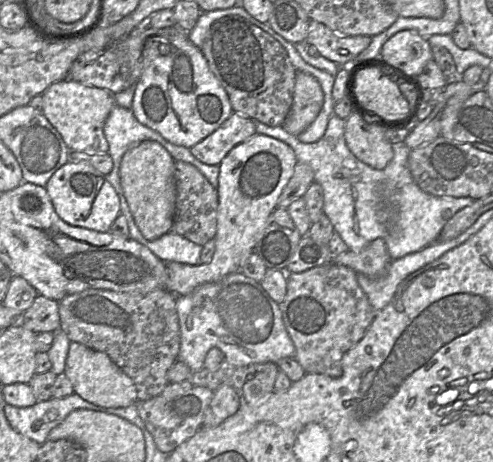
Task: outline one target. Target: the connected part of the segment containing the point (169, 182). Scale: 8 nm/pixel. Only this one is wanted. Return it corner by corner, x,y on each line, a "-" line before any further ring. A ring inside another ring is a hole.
141,141
130,147
120,163
122,189
143,237
153,241
172,230
176,210
175,160
158,142

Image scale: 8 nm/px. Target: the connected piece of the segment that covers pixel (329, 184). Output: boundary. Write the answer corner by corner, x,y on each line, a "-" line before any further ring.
243,6
202,12
195,26
188,32
188,40
201,49
210,26
225,16
238,16
269,33
287,51
296,71
308,73
320,83
324,94
321,111
298,136
288,133
283,126
272,127
258,120
254,120
254,123
258,134
285,142
294,150
298,161
312,168
314,181
323,189
323,212
331,221
334,232
340,235
350,250
359,251
373,240
381,238
386,242
390,257
393,260
399,259
437,240
447,220
475,201
471,197
434,196
421,190
410,173
408,156
411,149
404,142
392,144
394,157
384,169
371,168
356,158
346,144
345,122
334,114
332,89
335,76
305,62
293,43
274,31
268,22
255,19

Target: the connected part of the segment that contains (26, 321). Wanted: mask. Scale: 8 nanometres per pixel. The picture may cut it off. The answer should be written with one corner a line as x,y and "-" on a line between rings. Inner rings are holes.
38,295
32,306
22,314
18,324
36,334
60,329
59,302

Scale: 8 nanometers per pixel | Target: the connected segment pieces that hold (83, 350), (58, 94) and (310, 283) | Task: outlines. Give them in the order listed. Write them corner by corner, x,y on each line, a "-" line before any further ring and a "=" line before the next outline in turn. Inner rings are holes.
71,342
64,372
73,385
74,393
87,402
105,408
124,408
138,402
132,379
104,352
=
65,79
51,84
43,93
42,113
60,133
69,150
88,153
108,153
109,145
104,135
104,124
112,108
116,105
114,94
73,79
=
328,262
302,273
286,272
286,275
287,294
279,306
286,330
296,348
295,359
306,373
341,377
343,355
362,339
377,313
358,284
357,273
347,266

